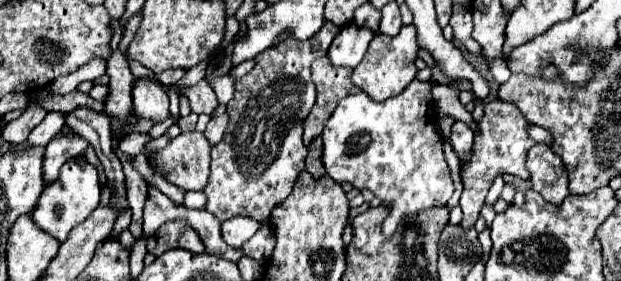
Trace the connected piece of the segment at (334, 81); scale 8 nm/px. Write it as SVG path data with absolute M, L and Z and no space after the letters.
M317 59L313 63L313 83L317 85L317 103L313 111L305 119L305 133L303 141L309 145L309 139L321 135L325 121L329 115L335 111L337 103L351 95L357 93L359 89L351 83L351 69L349 67L329 67L329 59Z

